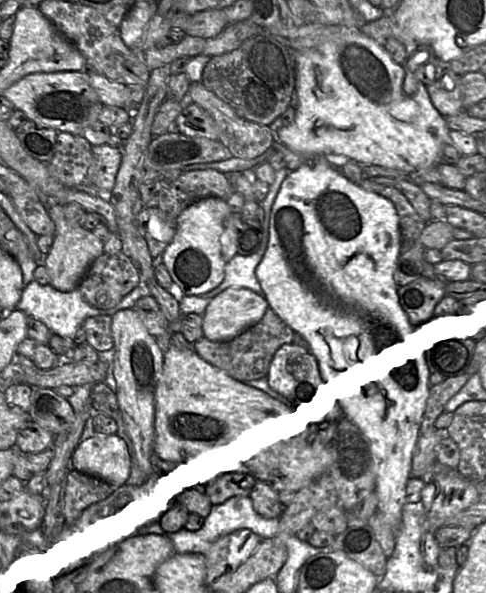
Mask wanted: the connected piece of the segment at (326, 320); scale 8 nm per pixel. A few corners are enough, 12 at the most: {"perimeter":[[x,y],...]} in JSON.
{"perimeter":[[322,157],[256,277],[366,437],[395,533],[430,382],[399,216]]}

